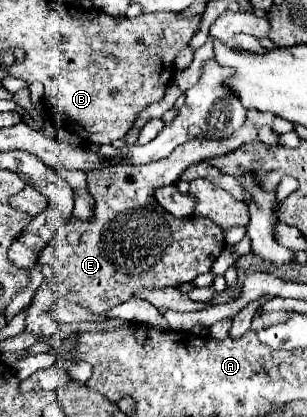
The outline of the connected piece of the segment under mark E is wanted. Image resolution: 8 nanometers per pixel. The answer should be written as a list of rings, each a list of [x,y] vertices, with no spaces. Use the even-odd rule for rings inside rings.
[[[249,111],[245,125],[229,139],[191,139],[157,163],[141,167],[115,165],[105,171],[89,171],[87,191],[95,201],[93,217],[89,221],[65,221],[55,237],[41,249],[37,265],[43,273],[43,283],[35,291],[27,309],[25,331],[39,337],[53,335],[57,323],[49,317],[49,305],[57,299],[69,299],[93,313],[107,313],[115,305],[129,301],[139,287],[177,287],[207,273],[223,251],[223,229],[211,219],[199,215],[183,219],[161,217],[165,211],[155,201],[153,191],[161,183],[177,181],[181,171],[189,165],[201,163],[207,157],[225,155],[227,151],[241,147],[245,141],[257,139],[277,145],[279,135],[271,129],[273,119],[275,117],[269,113]]]

